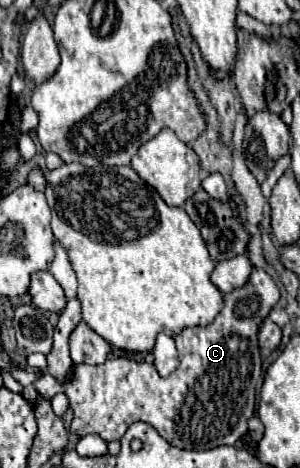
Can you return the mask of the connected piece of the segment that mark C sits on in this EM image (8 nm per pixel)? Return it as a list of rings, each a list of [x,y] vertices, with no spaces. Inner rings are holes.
[[[256,267],[244,287],[224,295],[224,309],[208,327],[188,327],[174,337],[180,365],[170,377],[160,377],[154,365],[114,357],[100,365],[76,365],[64,385],[44,373],[34,387],[44,399],[56,393],[68,395],[74,411],[70,429],[78,437],[94,433],[106,443],[120,441],[132,423],[144,421],[180,449],[234,445],[248,431],[248,417],[256,409],[254,375],[262,375],[258,329],[278,299],[280,289],[274,279]]]

